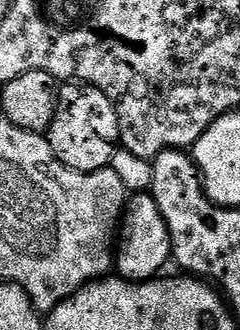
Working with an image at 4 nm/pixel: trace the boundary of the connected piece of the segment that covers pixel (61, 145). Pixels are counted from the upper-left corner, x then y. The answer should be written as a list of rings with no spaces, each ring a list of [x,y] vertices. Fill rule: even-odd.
[[[77,82],[67,83],[59,91],[58,109],[54,115],[54,120],[50,124],[48,139],[58,161],[72,170],[77,172],[95,172],[101,168],[111,167],[114,154],[120,148],[118,115],[114,109],[114,103],[99,88],[92,88]]]

